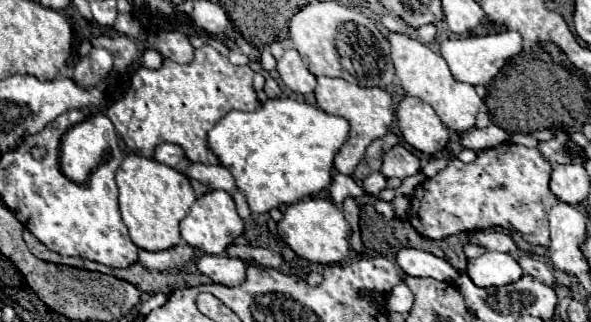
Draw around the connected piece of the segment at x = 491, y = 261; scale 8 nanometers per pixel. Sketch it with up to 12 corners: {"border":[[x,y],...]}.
{"border":[[509,253],[469,259],[477,287],[515,283],[523,269]]}

